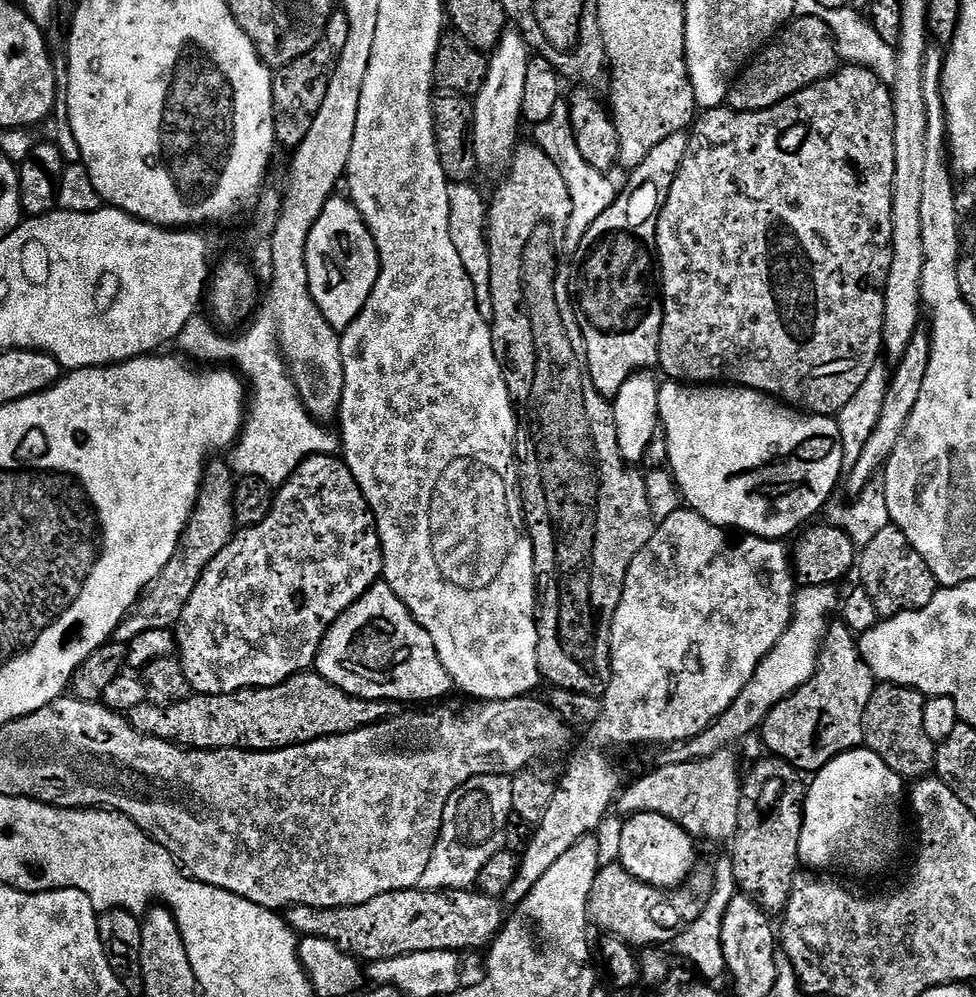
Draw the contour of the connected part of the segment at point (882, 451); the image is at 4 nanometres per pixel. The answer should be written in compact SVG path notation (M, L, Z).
M919 328L907 347L906 354L899 361L900 364L891 373L891 384L888 387L885 401L882 405L881 417L874 427L870 440L866 442L857 465L847 473L846 484L853 494L859 494L872 480L877 479L878 473L888 462L888 455L898 446L898 438L902 438L902 430L906 430L906 422L914 405L918 402L918 390L922 390L922 382L926 378L926 366L930 362L930 350L932 349L931 333L924 328Z

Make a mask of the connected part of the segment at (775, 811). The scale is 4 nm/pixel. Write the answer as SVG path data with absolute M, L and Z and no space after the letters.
M766 756L766 759L758 761L752 768L752 772L745 777L741 787L741 796L739 802L739 816L738 826L736 827L735 834L731 841L730 857L733 862L733 872L736 880L737 887L746 894L755 894L757 903L766 912L770 914L783 913L784 909L788 907L789 898L795 888L795 882L798 878L797 870L800 870L800 851L798 850L798 842L801 841L802 822L804 821L804 797L806 795L806 786L801 773L796 769L793 764L787 762L782 757Z

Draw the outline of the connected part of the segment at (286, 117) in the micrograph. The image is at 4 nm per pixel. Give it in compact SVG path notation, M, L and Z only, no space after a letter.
M343 10L337 11L314 50L302 54L302 58L295 59L285 67L275 69L272 78L272 109L276 123L276 140L281 147L286 146L288 150L294 150L314 126L314 118L317 117L318 111L322 110L322 103L329 92L329 79L332 77L332 71L336 69L336 63L340 61L342 46L346 46L349 34L348 15Z

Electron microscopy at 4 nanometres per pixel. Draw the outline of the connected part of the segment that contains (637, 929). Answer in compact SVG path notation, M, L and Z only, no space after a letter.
M618 862L605 863L596 875L596 881L592 887L592 903L590 905L590 920L593 925L601 928L601 933L620 936L633 946L640 944L668 944L671 945L687 928L702 914L708 899L712 894L713 873L711 871L693 871L687 881L679 888L665 891L663 888L655 888L649 884L643 884L638 878L634 878Z

